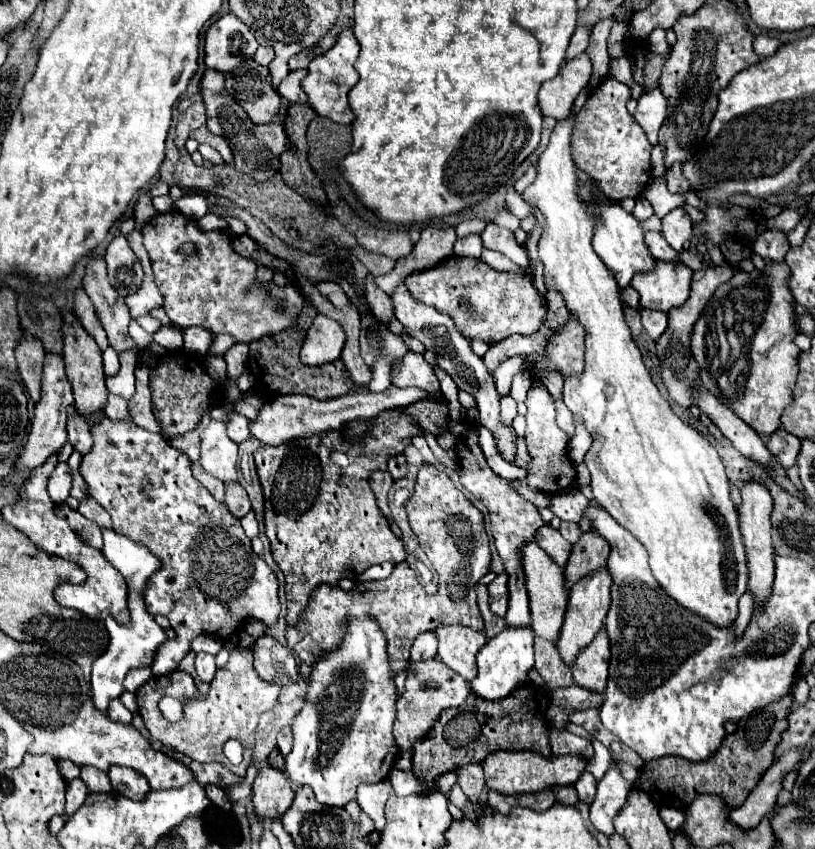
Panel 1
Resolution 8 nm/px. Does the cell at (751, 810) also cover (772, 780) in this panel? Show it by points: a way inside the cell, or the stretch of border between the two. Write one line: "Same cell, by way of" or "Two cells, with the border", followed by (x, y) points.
Same cell, by way of (760, 793)

